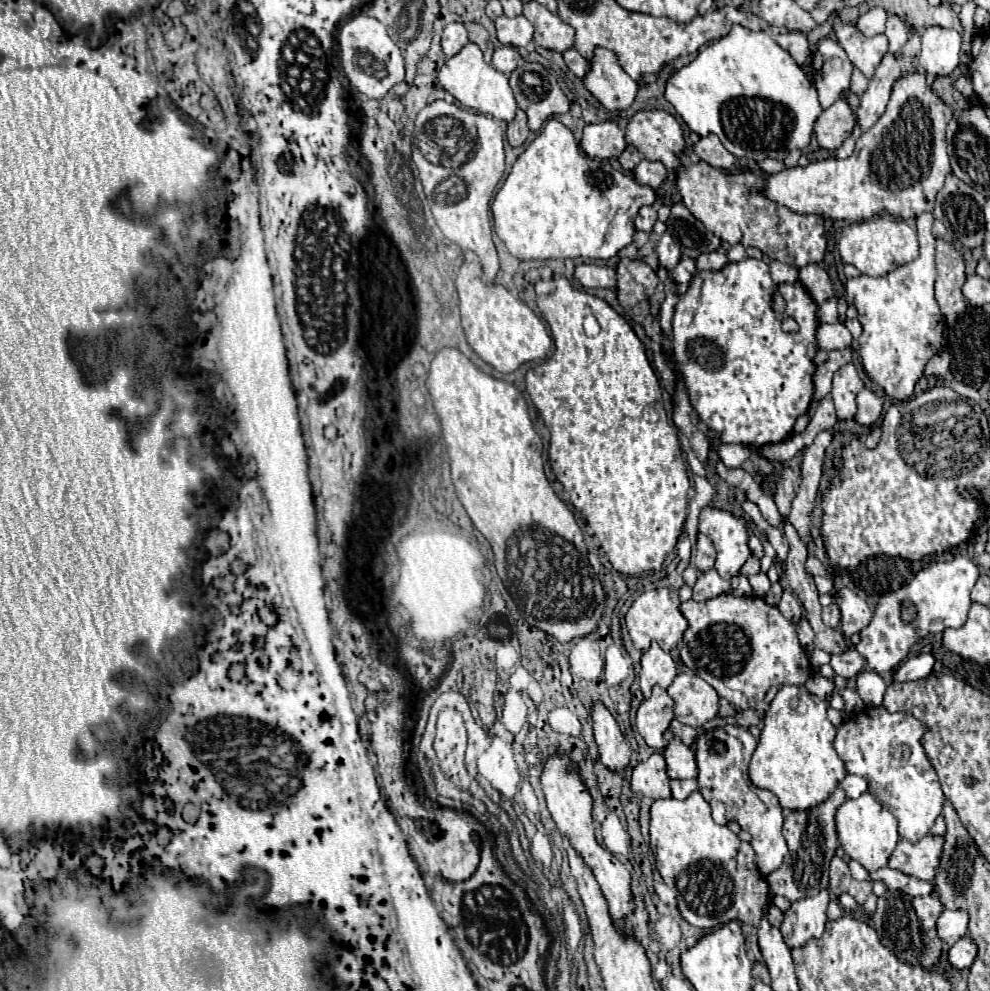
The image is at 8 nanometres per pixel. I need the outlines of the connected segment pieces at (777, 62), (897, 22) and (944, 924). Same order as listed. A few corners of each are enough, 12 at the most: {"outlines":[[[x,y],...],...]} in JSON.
{"outlines":[[[735,25],[667,81],[691,131],[783,161],[823,113],[769,33]],[[887,15],[885,35],[889,37],[889,51],[899,49],[909,39],[909,27],[899,17]],[[943,909],[937,933],[949,947],[967,933],[965,911]]]}

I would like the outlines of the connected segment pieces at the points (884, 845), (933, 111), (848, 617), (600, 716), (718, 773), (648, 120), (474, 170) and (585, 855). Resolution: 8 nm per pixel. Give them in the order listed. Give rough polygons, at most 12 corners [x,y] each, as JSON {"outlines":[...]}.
{"outlines":[[[871,793],[835,815],[845,853],[867,871],[887,865],[897,819]],[[893,85],[851,157],[767,175],[793,213],[849,223],[933,211],[951,109]],[[847,587],[820,595],[823,607],[841,609],[845,641],[867,627],[873,611]],[[595,703],[593,731],[601,763],[623,775],[631,747],[617,721]],[[725,725],[697,737],[699,791],[713,821],[751,835],[767,877],[787,843],[777,797],[755,787],[757,739]],[[639,111],[625,131],[649,161],[679,169],[681,123]],[[435,101],[417,113],[413,163],[441,233],[495,283],[491,197],[505,171],[489,115]],[[567,755],[541,775],[547,807],[593,871],[617,931],[635,913],[627,867],[595,839],[591,795]]]}

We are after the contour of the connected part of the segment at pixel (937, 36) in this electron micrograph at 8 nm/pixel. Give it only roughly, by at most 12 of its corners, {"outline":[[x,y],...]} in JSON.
{"outline":[[927,27],[919,63],[929,75],[959,65],[961,33]]}

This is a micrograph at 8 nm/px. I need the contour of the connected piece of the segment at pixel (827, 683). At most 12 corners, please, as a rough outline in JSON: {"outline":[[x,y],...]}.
{"outline":[[811,675],[807,687],[819,699],[829,699],[837,689],[833,679]]}

